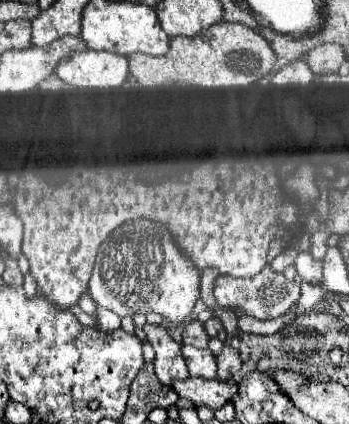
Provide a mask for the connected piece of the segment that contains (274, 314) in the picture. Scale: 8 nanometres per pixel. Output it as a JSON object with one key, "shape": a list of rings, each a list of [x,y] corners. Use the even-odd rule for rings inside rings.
{"shape":[[[265,266],[261,274],[253,278],[231,278],[231,276],[219,276],[215,282],[215,298],[219,306],[225,308],[239,308],[247,316],[259,318],[259,320],[271,320],[283,316],[293,304],[297,304],[301,296],[301,286],[297,282],[287,280],[283,274],[275,272],[271,266]]]}

